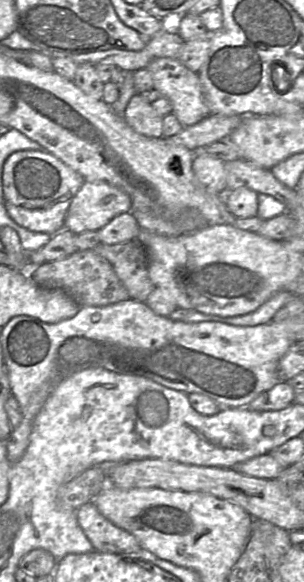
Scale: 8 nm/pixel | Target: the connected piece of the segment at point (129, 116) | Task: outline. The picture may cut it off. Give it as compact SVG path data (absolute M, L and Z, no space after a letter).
M135 94L122 116L135 132L149 138L163 137L162 117L149 105L143 95Z

